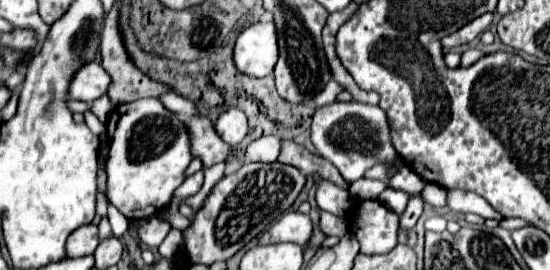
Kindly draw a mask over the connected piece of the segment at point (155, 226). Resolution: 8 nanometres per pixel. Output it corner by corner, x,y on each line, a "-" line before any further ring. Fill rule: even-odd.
139,220
137,222
139,226
139,238
141,242
147,246
147,248
157,248
169,234
171,226
167,222
161,222
161,220

